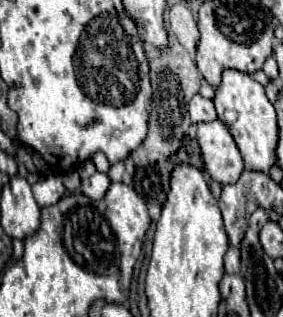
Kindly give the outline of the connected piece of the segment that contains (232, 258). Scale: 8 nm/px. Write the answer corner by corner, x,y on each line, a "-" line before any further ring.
238,247
228,249
224,257
224,265
226,265
226,273
240,273
240,249

